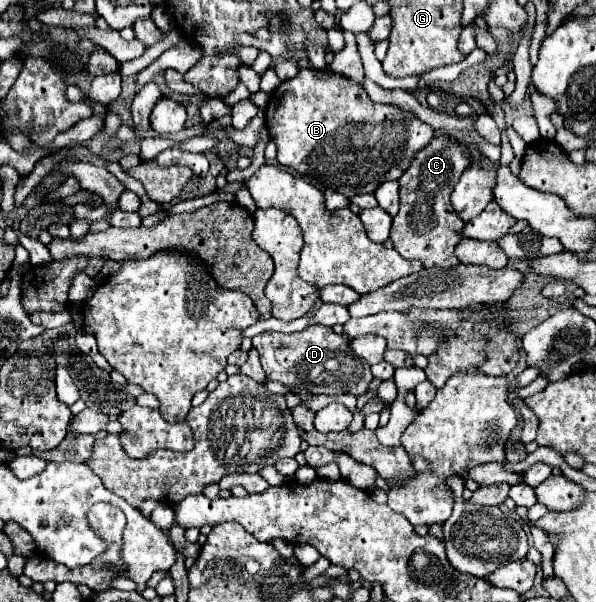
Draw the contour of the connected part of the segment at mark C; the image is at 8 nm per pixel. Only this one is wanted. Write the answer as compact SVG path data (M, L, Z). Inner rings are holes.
M437 133L429 145L425 145L409 169L401 175L401 209L393 217L391 241L395 251L405 259L417 259L425 269L429 267L455 267L459 259L453 249L463 239L463 225L455 209L451 207L451 191L459 181L461 173L469 167L469 147L457 143L445 133Z

